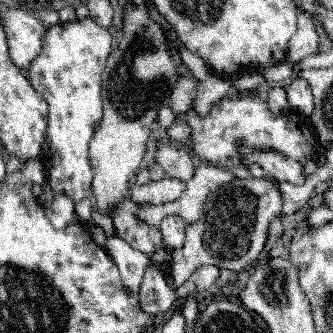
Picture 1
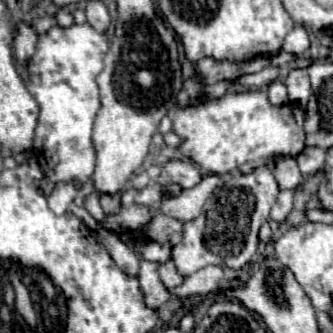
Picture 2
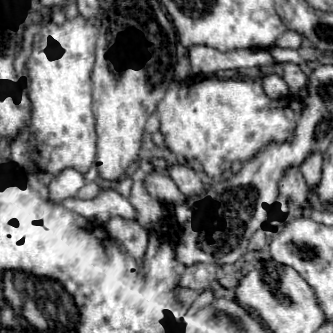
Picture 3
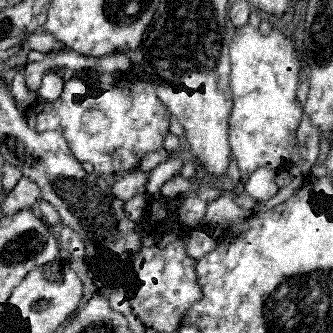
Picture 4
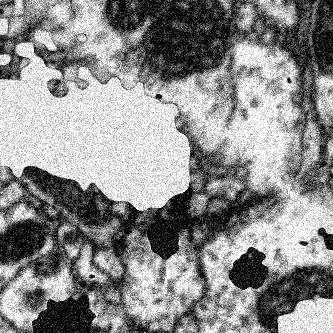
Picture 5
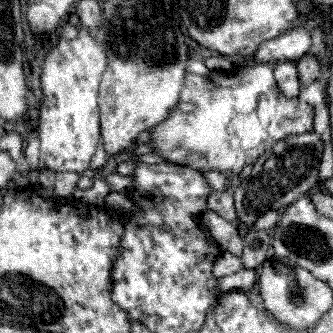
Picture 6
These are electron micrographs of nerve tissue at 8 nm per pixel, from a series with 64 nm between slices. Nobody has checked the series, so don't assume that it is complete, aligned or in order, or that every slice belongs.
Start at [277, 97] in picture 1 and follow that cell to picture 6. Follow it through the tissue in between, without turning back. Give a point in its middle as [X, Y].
[286, 76]

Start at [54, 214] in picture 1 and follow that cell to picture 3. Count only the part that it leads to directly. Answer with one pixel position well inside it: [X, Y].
[68, 183]

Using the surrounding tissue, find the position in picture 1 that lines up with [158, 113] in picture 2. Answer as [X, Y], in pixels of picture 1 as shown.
[155, 108]

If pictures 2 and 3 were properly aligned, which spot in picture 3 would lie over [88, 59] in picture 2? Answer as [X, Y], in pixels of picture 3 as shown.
[81, 52]

